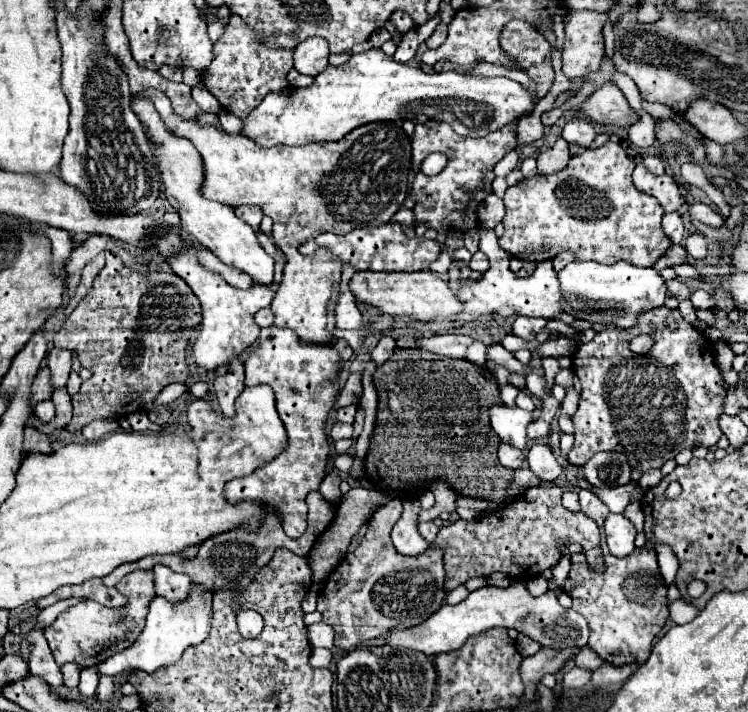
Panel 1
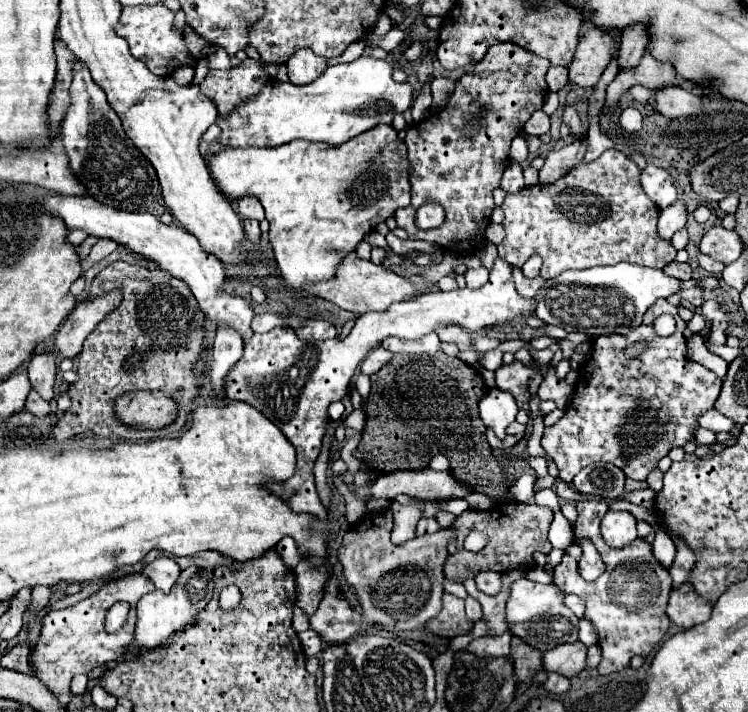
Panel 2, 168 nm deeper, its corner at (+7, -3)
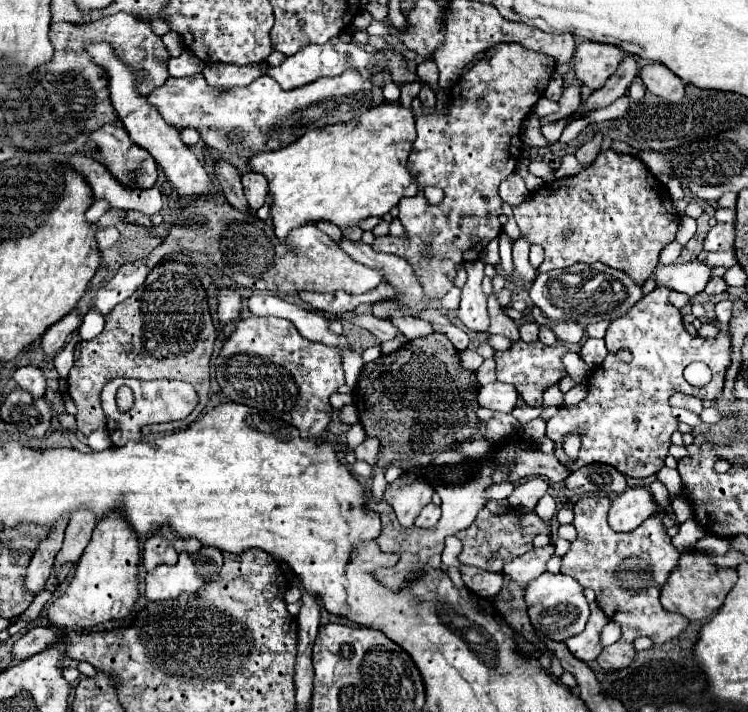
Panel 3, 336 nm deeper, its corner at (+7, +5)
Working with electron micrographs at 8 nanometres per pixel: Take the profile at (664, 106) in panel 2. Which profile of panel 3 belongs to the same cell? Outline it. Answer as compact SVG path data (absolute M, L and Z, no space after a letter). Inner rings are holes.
M649 63L641 67L639 77L653 95L665 99L667 103L675 103L685 95L685 83L661 63Z

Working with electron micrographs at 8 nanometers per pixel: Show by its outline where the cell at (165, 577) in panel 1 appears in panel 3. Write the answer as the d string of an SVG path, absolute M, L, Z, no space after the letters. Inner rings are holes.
M155 533L145 541L143 547L143 565L147 571L153 571L157 565L175 565L177 563L177 551L173 545L167 543L167 539L161 533Z

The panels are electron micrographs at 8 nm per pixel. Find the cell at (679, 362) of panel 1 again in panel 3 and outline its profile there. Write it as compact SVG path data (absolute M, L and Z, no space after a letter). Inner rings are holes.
M657 287L647 297L643 297L637 305L633 305L633 309L629 309L629 315L619 317L617 321L611 323L611 327L607 329L607 335L605 335L609 355L605 357L603 365L599 369L595 369L593 375L589 377L589 383L587 383L589 395L575 407L559 407L557 415L547 421L547 437L555 443L555 457L561 463L565 463L571 471L577 471L579 467L589 465L589 463L605 463L605 465L615 467L625 477L651 477L651 475L655 475L665 465L665 457L667 457L667 451L671 445L671 435L677 429L677 419L671 417L669 397L673 393L687 393L687 395L715 400L717 395L722 392L725 373L731 365L731 331L727 331L727 329L719 331L719 335L715 339L703 339L699 335L687 333L685 327L681 325L679 309L669 305L667 297L669 297L669 289ZM619 349L631 351L631 355L633 355L631 363L621 363L617 359L615 353ZM691 361L703 361L711 367L713 379L707 385L693 387L683 379L683 369ZM581 425L587 425L589 429L583 435L583 443L581 443L581 451L579 451L577 459L569 459L563 451L563 437L571 429L577 429Z

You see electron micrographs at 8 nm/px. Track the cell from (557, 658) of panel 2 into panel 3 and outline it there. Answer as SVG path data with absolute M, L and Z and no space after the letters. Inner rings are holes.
M593 601L593 603L591 603L591 617L589 617L589 621L587 621L585 631L579 633L579 635L575 635L575 637L571 637L571 639L567 639L565 645L569 645L569 651L571 651L577 659L581 659L581 661L585 661L585 663L597 659L599 653L603 651L603 645L601 645L599 635L601 635L601 629L603 629L607 623L609 623L609 619L605 617L603 609Z

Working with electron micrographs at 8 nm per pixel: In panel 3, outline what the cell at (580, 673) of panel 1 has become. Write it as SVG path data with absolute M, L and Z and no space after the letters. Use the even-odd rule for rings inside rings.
M611 621L609 625L605 625L605 629L601 633L601 643L607 647L607 645L613 645L619 637L621 637L621 627L617 627L617 623Z

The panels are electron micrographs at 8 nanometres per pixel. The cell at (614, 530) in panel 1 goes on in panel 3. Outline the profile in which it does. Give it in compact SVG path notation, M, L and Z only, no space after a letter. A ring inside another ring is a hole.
M635 487L623 491L609 509L609 525L615 531L633 531L657 511L657 503L649 489Z

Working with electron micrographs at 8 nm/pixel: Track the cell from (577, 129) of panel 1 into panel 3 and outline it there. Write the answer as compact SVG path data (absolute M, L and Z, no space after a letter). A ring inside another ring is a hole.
M567 85L567 87L563 87L563 95L559 99L559 109L557 109L557 113L553 113L553 117L559 121L559 119L573 115L577 111L577 105L581 105L581 87Z

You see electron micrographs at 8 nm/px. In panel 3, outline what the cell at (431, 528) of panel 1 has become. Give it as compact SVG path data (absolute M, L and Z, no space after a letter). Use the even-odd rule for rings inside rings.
M429 503L429 505L425 505L425 507L421 509L419 517L415 519L415 525L417 525L417 527L433 527L433 525L437 525L439 517L441 517L441 509L439 509L437 505Z

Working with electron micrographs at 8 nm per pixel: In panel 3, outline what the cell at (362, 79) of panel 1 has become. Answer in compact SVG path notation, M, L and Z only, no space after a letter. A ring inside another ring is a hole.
M347 69L339 77L325 77L293 91L283 91L269 75L263 75L245 87L227 91L209 87L201 73L179 79L169 77L161 87L155 87L153 93L147 95L147 101L149 105L153 103L169 125L179 131L187 127L197 129L205 145L223 153L239 149L251 149L253 153L283 149L309 129L349 121L367 109L385 103L383 91L373 87L357 69Z

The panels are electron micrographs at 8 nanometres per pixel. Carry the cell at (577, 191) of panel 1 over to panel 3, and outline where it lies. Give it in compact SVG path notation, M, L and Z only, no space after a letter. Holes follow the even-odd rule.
M611 149L599 153L597 161L583 169L581 173L547 183L533 195L529 195L515 211L513 217L521 229L523 237L529 237L531 243L539 243L545 249L545 261L541 263L541 273L569 267L575 263L595 263L601 261L613 269L621 269L643 285L653 269L657 267L659 253L665 245L675 241L675 233L679 227L679 215L673 207L669 191L663 183L659 183L651 171L633 155L621 155ZM565 229L571 229L571 235L561 237Z

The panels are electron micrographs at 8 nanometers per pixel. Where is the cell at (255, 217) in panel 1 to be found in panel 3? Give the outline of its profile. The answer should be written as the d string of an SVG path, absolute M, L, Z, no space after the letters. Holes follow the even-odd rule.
M249 171L243 175L243 191L249 201L249 207L253 211L257 211L265 203L265 197L269 193L269 183L265 181L265 177L261 173Z

